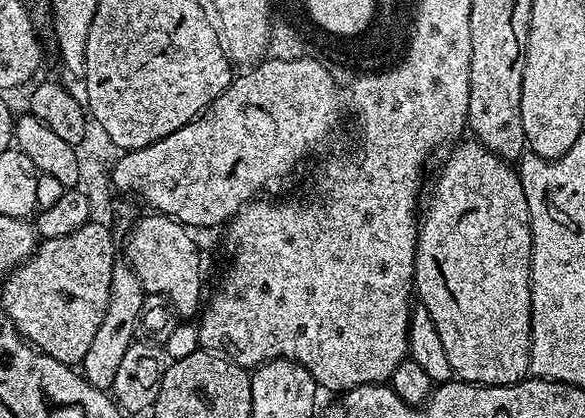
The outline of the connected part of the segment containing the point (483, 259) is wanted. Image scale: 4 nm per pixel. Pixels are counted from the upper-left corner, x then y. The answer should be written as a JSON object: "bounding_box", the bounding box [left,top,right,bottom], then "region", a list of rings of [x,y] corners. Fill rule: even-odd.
{"bounding_box":[413,139,531,385],"region":[[[478,139],[467,140],[460,140],[450,150],[452,153],[448,155],[447,162],[440,167],[439,174],[435,177],[435,186],[432,187],[431,194],[428,197],[426,194],[425,208],[418,218],[419,238],[415,248],[413,289],[419,297],[418,300],[429,311],[429,315],[433,315],[433,323],[437,323],[437,332],[441,334],[441,344],[445,347],[445,355],[449,355],[452,374],[458,380],[470,381],[472,385],[515,385],[528,376],[531,368],[531,220],[529,219],[529,203],[525,203],[525,191],[521,187],[521,179],[516,166],[493,155],[493,151],[489,151]]]}

